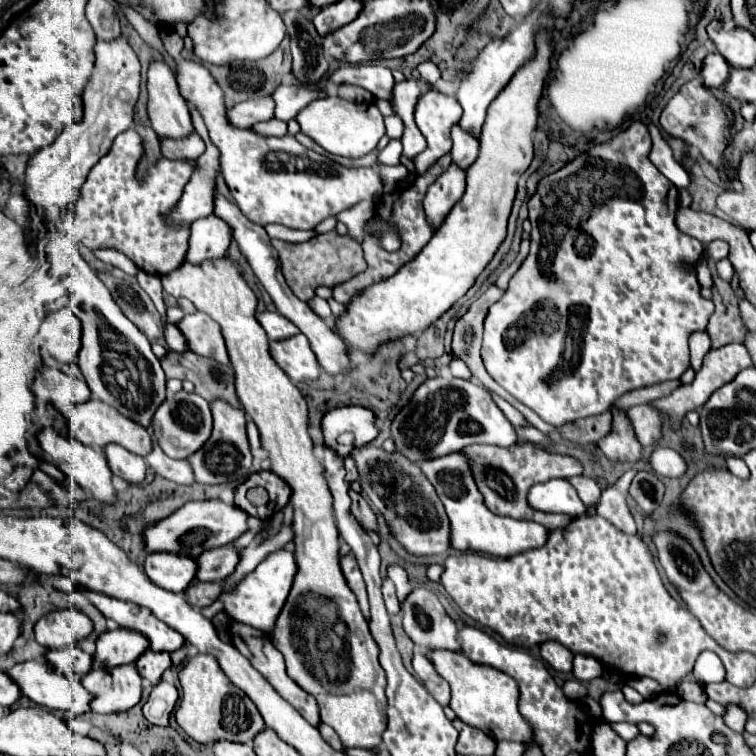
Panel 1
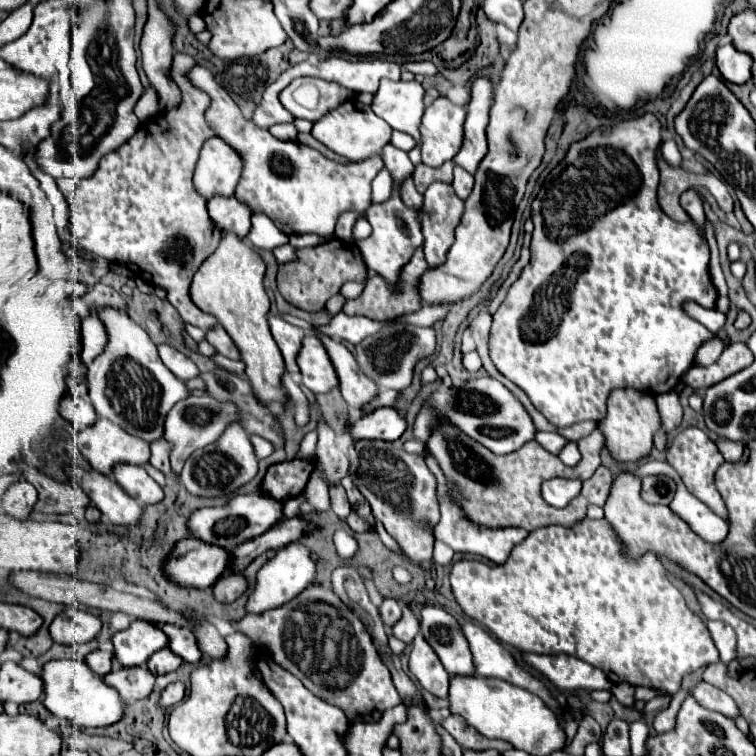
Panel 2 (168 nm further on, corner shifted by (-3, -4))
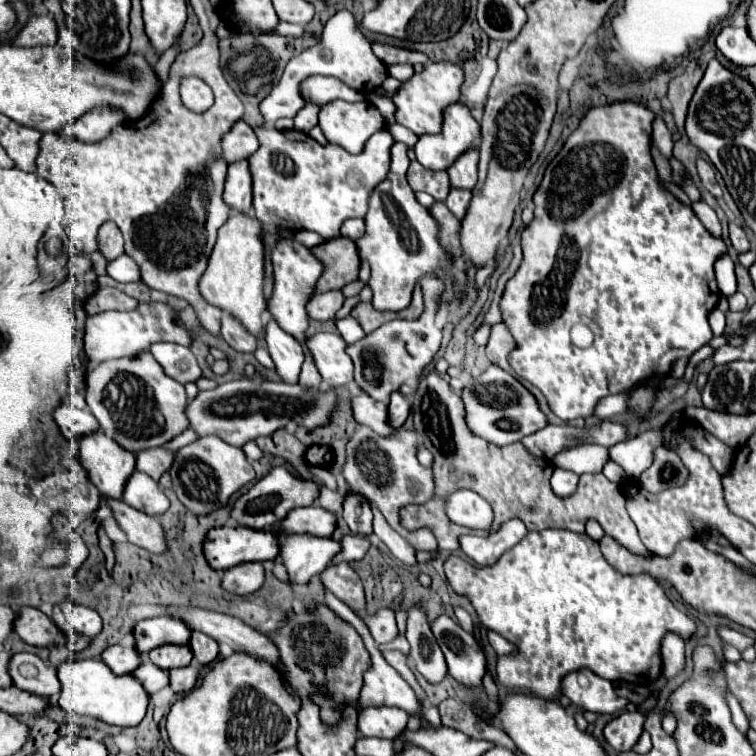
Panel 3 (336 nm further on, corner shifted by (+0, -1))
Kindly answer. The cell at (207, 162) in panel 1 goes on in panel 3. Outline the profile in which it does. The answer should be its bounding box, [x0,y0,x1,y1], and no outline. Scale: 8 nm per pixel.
[222,119,258,163]

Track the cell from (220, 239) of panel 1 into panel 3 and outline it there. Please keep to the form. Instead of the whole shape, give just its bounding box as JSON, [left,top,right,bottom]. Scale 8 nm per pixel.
[224,159,252,213]

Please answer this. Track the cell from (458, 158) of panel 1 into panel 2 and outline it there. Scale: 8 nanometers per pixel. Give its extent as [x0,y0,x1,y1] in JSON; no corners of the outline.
[453,164,473,200]

